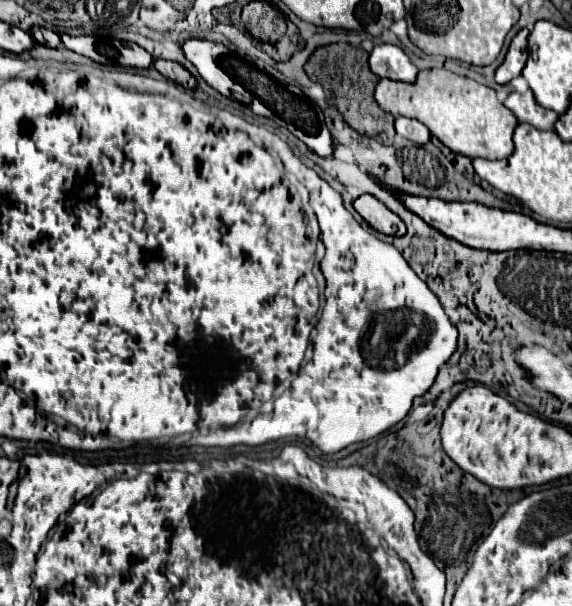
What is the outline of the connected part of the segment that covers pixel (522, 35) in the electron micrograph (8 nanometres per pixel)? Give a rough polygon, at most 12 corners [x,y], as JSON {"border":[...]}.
{"border":[[527,35],[513,37],[505,61],[495,71],[497,83],[521,75],[527,61]]}

